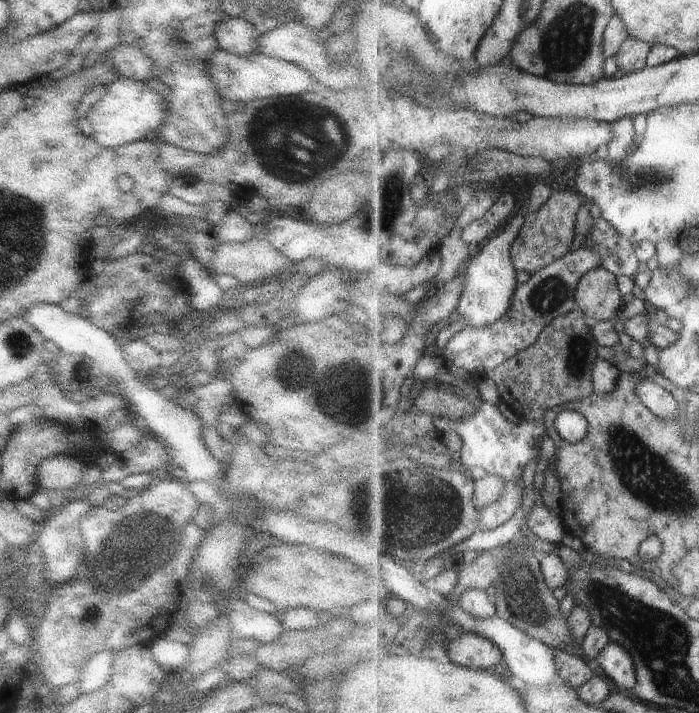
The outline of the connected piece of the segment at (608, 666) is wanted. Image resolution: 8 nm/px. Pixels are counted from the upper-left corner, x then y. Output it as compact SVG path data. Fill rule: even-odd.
M611 641L595 659L601 671L615 682L621 692L629 693L637 684L634 656L621 643Z

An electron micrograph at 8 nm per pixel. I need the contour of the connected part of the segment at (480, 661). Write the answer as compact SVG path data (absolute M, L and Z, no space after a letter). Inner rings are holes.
M461 632L453 637L447 642L447 654L461 666L481 670L495 668L503 659L503 651L494 642L474 632Z

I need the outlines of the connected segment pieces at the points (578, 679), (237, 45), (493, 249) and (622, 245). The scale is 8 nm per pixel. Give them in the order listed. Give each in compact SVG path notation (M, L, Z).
M555 649L555 666L558 670L558 675L569 686L578 689L582 687L589 679L593 678L594 671L591 666L583 660L583 658L575 654L569 654L563 649Z
M225 17L214 32L217 47L239 56L256 51L258 36L243 17Z
M520 209L512 216L511 221L499 230L493 238L489 238L483 246L475 252L475 256L466 266L466 277L462 286L462 293L458 307L459 319L466 322L466 326L481 328L499 320L511 306L513 295L517 288L517 269L512 259L512 246L524 225L527 212Z
M603 217L594 219L594 229L589 238L584 242L583 247L594 248L602 256L602 266L608 271L617 274L624 274L633 278L643 267L635 254L635 247L625 237L615 230L612 224L609 224Z

